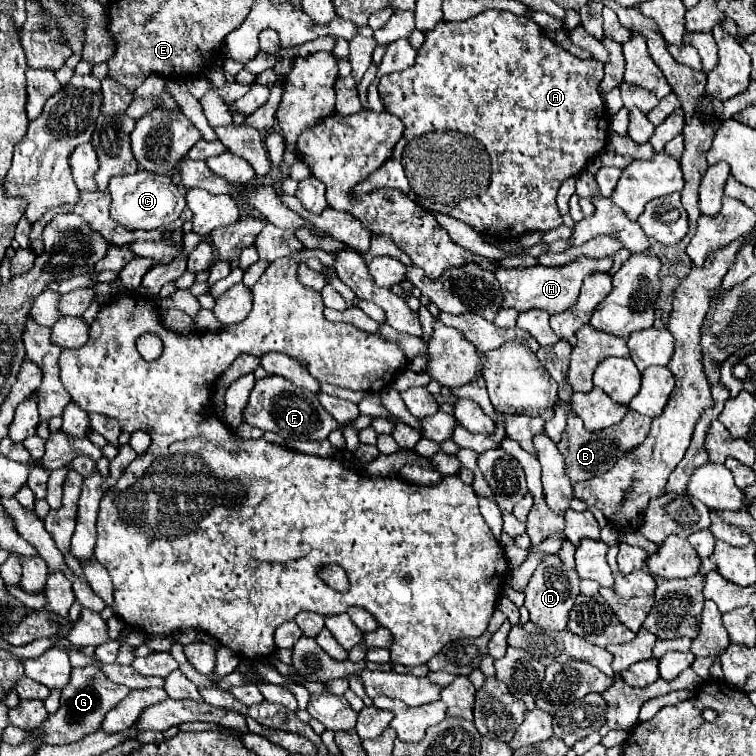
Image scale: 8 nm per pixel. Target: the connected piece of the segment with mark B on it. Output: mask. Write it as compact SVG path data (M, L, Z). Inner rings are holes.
M627 411L625 417L621 419L621 423L603 429L603 431L587 431L583 427L583 421L579 421L579 417L569 417L567 427L563 431L563 437L559 441L559 451L565 457L565 469L567 469L567 477L571 479L571 483L577 481L587 481L591 477L599 477L603 475L611 463L615 463L617 459L621 459L627 451L631 451L633 447L637 447L639 443L643 443L651 429L651 417L639 415L635 411Z

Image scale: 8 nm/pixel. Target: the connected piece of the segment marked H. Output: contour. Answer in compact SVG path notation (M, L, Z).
M583 257L583 259L563 265L563 267L535 265L529 269L499 269L495 273L495 277L503 291L503 309L515 309L519 313L527 311L527 309L541 309L541 311L555 315L555 313L563 313L567 307L571 307L577 301L581 283L587 277L587 273L609 271L611 265L613 265L611 257L605 257L605 259L585 259Z

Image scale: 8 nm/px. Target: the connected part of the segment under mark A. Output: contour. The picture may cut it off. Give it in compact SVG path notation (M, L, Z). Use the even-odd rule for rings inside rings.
M485 11L485 13L479 13L473 19L467 19L461 23L441 21L435 29L425 33L425 43L421 45L413 67L409 67L403 73L391 73L391 75L381 77L379 95L381 95L381 101L385 105L385 111L397 115L405 123L405 133L397 145L397 151L393 151L391 159L387 159L385 165L379 167L377 171L373 171L365 181L357 183L351 195L363 197L375 189L397 189L397 191L405 193L409 199L413 199L415 203L419 203L423 209L427 209L431 213L443 213L443 215L455 217L455 219L471 225L475 231L491 233L495 238L517 239L527 231L531 233L531 231L555 229L555 227L563 225L561 213L555 205L555 197L557 197L557 191L561 187L561 181L565 181L567 177L577 177L589 165L589 161L597 153L601 153L603 147L607 145L609 115L607 115L605 103L601 99L601 93L599 93L601 79L603 79L603 63L601 61L579 59L579 57L571 55L569 51L565 51L563 47L559 47L557 43L553 43L551 39L541 35L539 25L535 25L527 17L519 17L519 15L513 15L509 11ZM425 133L427 133L427 141L423 141L423 147L427 147L427 151L423 151L423 149L405 151L405 147L413 139L417 139ZM401 167L405 167L403 169L405 175L393 175L393 171L399 171Z

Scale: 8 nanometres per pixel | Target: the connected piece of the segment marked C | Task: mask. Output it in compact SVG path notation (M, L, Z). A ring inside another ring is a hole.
M137 171L133 175L115 177L109 183L109 195L111 195L111 219L121 223L129 231L137 229L159 229L175 219L179 219L181 211L185 209L185 191L177 185L169 183L166 175L153 175Z

